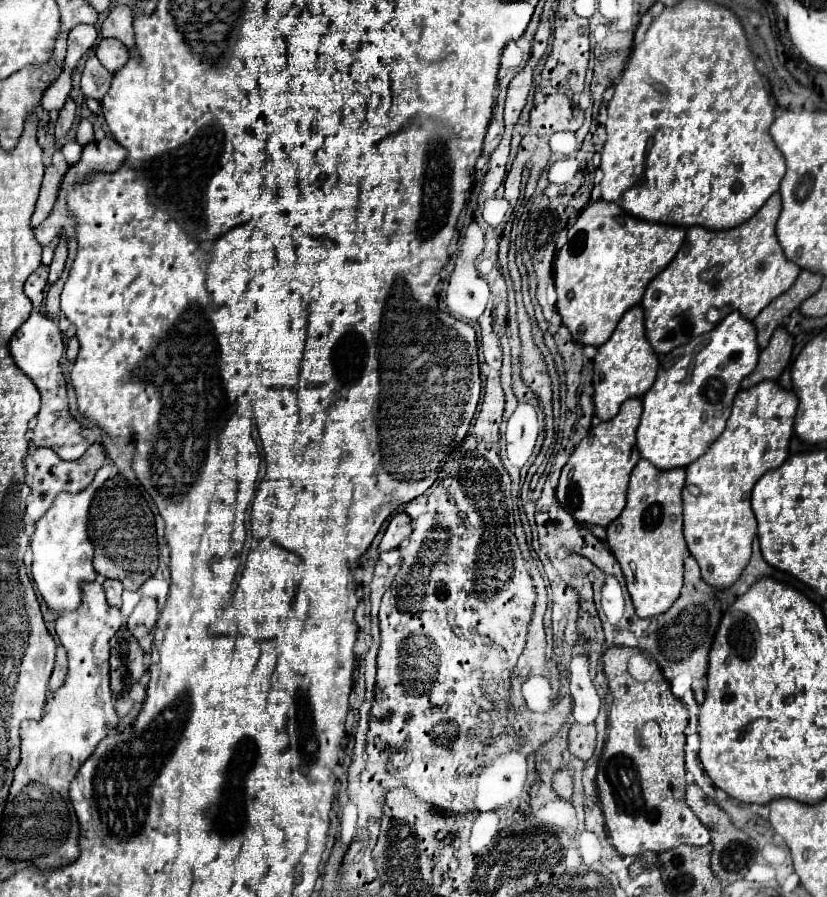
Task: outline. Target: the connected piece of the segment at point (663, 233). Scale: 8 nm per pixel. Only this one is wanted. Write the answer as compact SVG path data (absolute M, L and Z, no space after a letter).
M594 201L590 203L578 221L568 229L568 243L558 251L554 263L554 285L558 293L558 313L564 325L570 329L572 337L582 345L600 347L614 333L620 317L634 305L640 303L646 285L674 259L680 245L686 239L686 229L676 225L662 225L652 221L642 221L628 215L616 203Z

